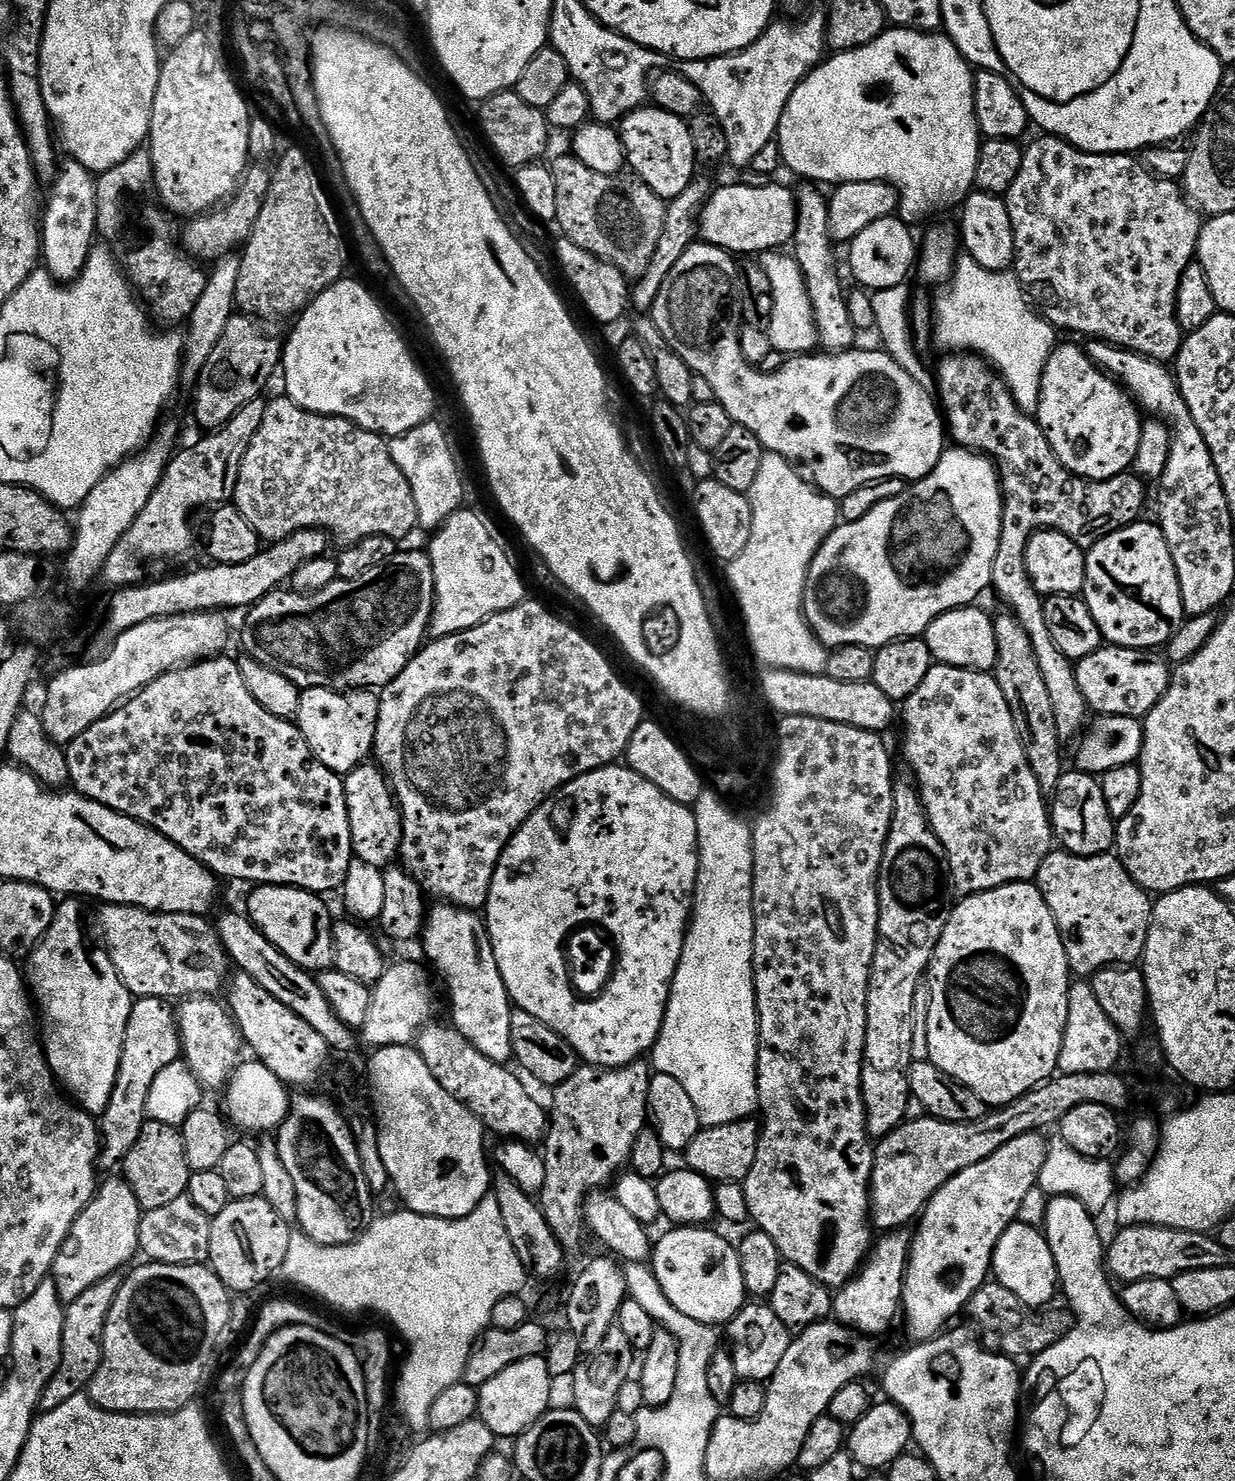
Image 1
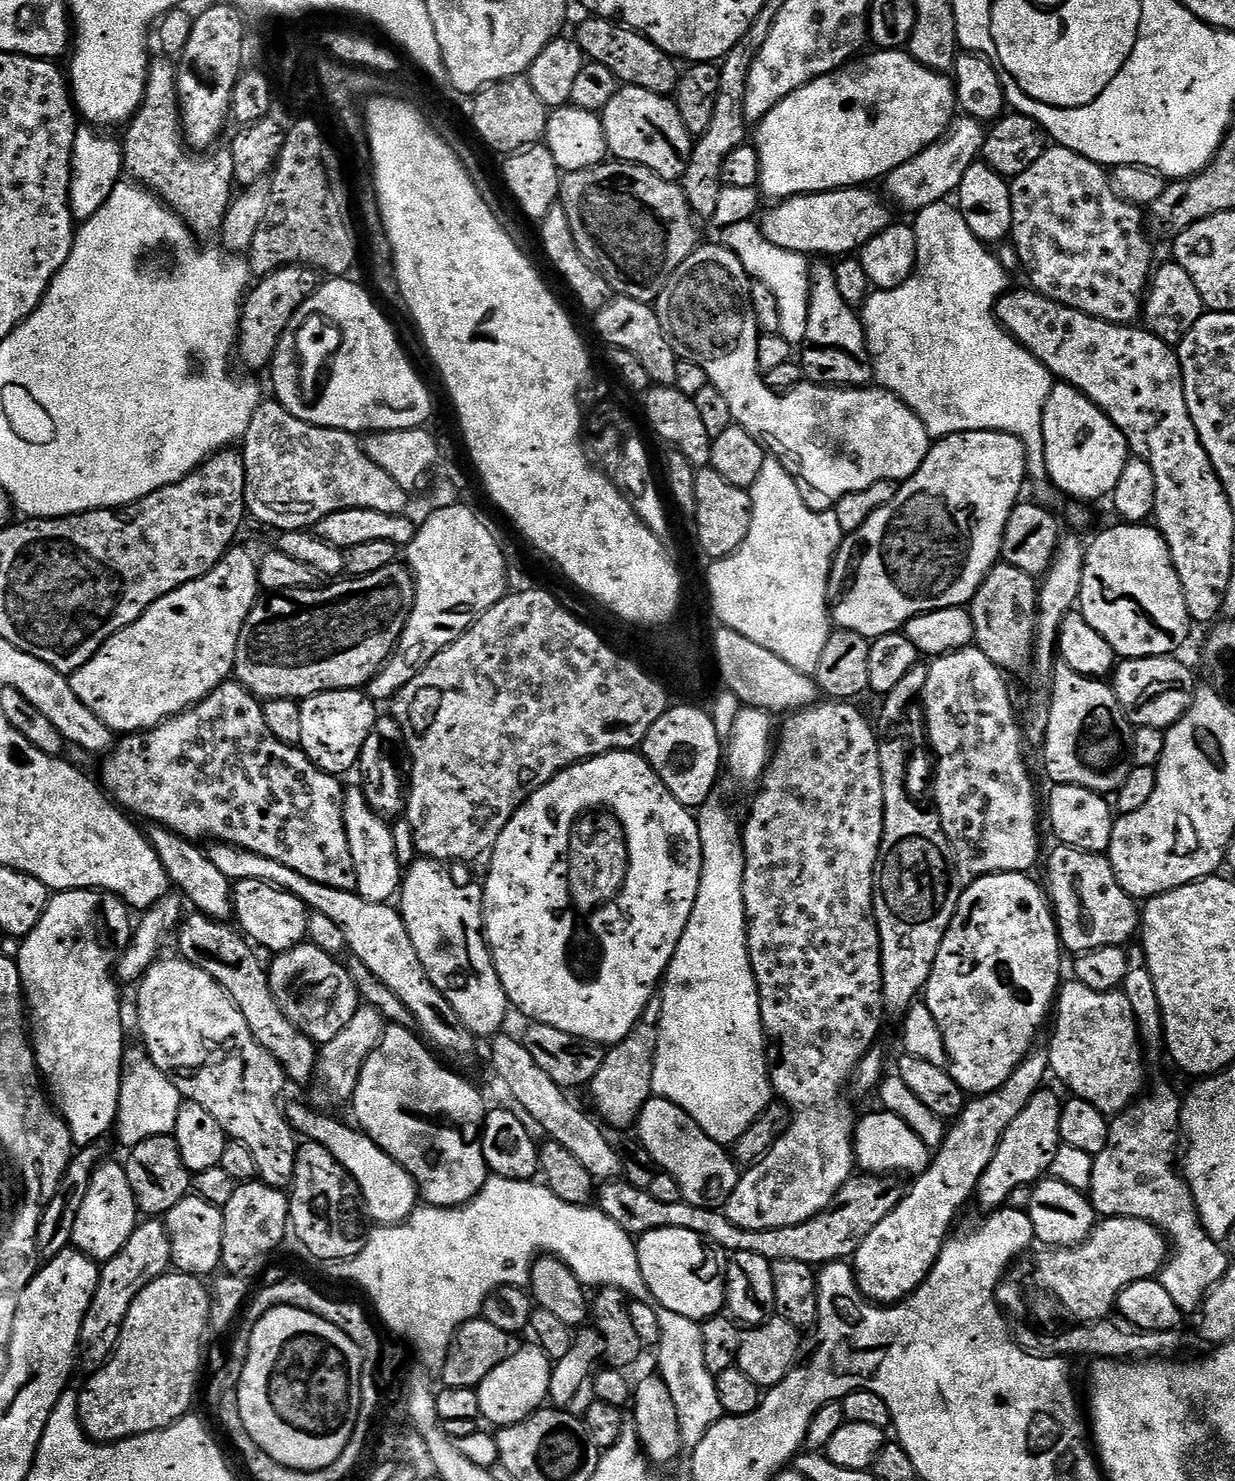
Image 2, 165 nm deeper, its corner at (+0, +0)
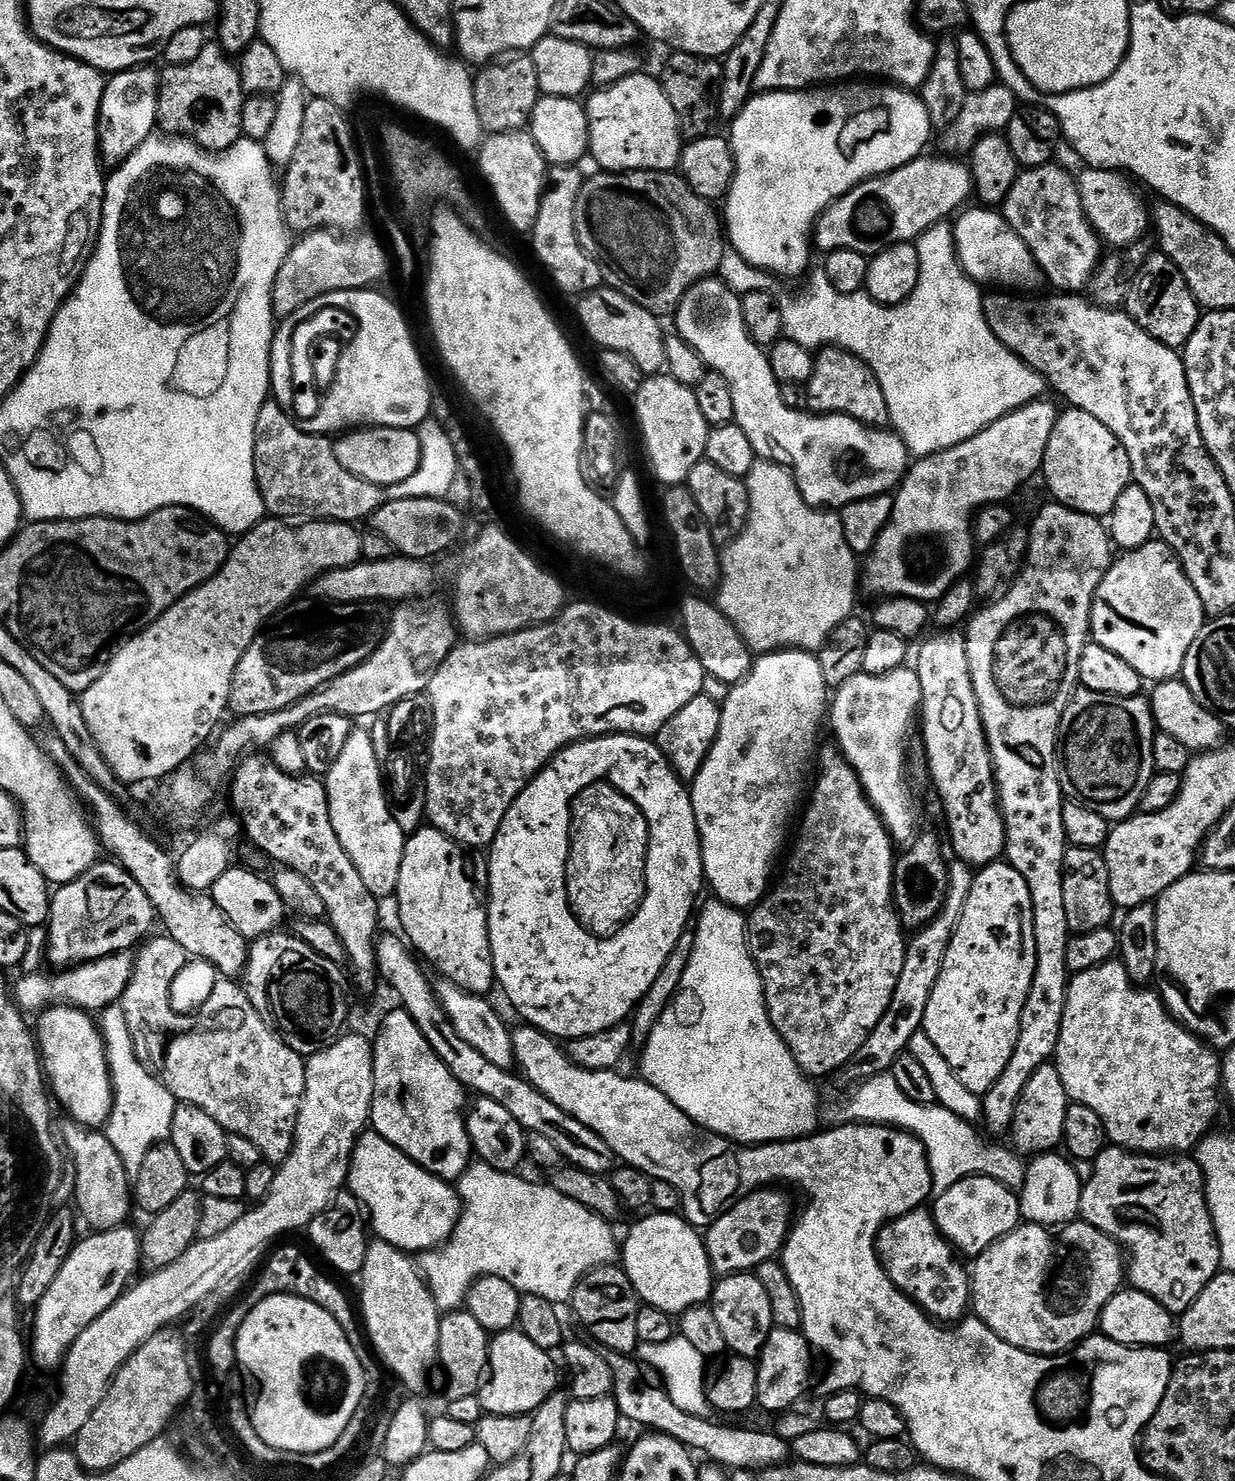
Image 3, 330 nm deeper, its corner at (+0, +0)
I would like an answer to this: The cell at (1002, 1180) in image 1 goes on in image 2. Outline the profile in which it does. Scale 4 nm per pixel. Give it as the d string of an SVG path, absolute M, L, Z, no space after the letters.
M1048 1091L1036 1092L1034 1098L1030 1098L1030 1106L1026 1106L1026 1110L1022 1110L1022 1114L1010 1122L1010 1130L1006 1130L990 1166L978 1182L974 1193L975 1203L989 1210L1003 1208L1016 1187L1035 1185L1049 1171L1061 1146L1058 1122L1062 1100Z

